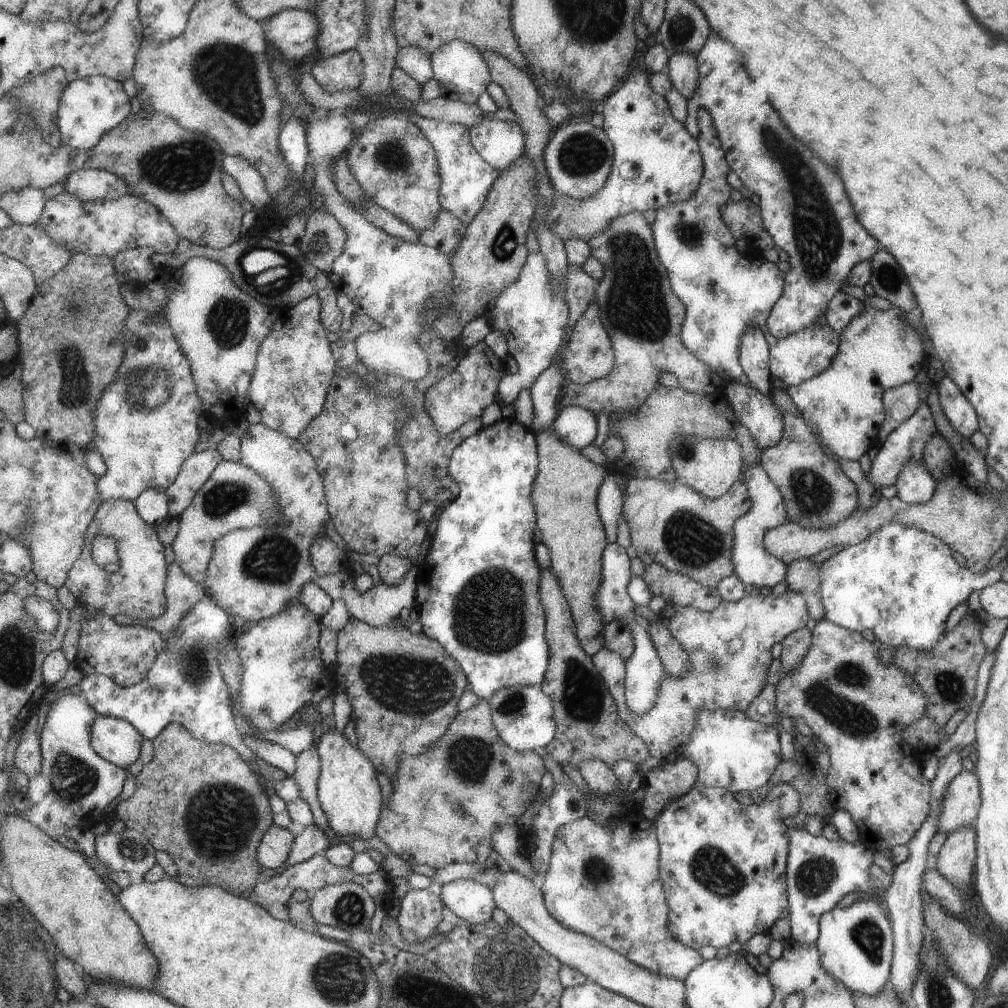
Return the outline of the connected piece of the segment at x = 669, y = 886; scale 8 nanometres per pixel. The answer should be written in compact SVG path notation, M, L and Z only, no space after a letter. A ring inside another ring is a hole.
M695 782L694 786L678 799L673 799L667 803L663 810L653 819L655 832L658 837L658 868L662 887L664 888L666 901L668 904L668 922L670 935L675 940L689 948L701 948L701 946L713 946L718 949L727 947L731 942L745 943L754 934L765 933L771 928L771 924L777 918L787 917L789 914L789 901L786 895L786 856L789 852L789 828L786 824L788 817L793 817L799 813L800 798L798 792L787 783L779 783L772 786L759 804L740 805L734 799L734 793L721 787L708 787L707 785Z

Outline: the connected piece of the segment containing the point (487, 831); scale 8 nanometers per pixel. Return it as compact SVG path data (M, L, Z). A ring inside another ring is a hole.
M478 698L478 703L474 707L457 712L454 720L446 728L445 734L431 746L429 751L425 751L420 755L397 754L395 756L398 760L398 770L394 772L394 777L390 780L391 794L389 794L387 806L381 808L380 818L375 827L374 834L380 838L381 842L393 854L396 854L401 860L409 862L409 864L427 864L427 866L432 866L437 870L449 863L473 862L475 860L475 844L478 841L481 842L484 838L489 839L491 833L500 826L511 826L513 823L518 823L524 810L529 807L531 800L535 798L539 788L539 780L545 771L540 754L541 752L538 750L518 753L507 746L499 738L498 731L494 727L493 710L490 708L490 704L486 700Z

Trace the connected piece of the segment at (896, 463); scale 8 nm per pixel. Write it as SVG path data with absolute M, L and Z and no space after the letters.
M920 401L919 406L915 412L902 422L895 430L892 430L885 440L879 444L876 457L873 460L869 474L869 480L874 488L880 486L894 485L897 482L898 474L908 461L922 460L922 452L925 450L926 440L930 439L931 435L936 432L935 425L933 424L933 416L929 411L926 401Z

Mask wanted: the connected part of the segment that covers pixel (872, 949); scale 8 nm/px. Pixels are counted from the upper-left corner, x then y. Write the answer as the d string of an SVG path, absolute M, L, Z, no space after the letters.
M857 899L846 908L833 907L818 920L820 964L831 980L842 984L851 993L876 995L889 978L889 960L894 940L891 926L883 910L871 899Z

